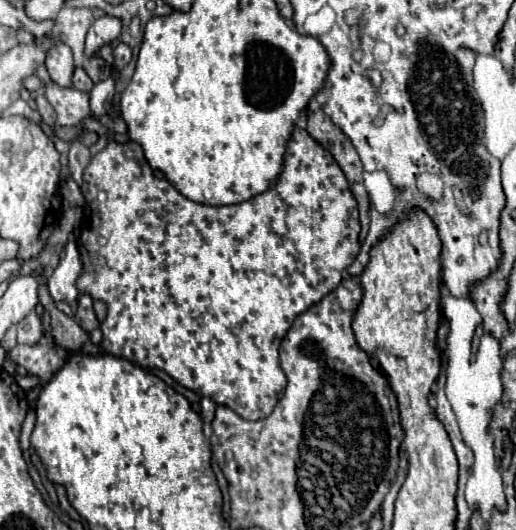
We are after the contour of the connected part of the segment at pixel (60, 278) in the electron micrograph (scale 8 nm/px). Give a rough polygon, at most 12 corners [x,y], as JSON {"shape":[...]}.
{"shape":[[74,240],[64,246],[64,258],[48,280],[52,298],[68,304],[80,292],[82,272]]}

